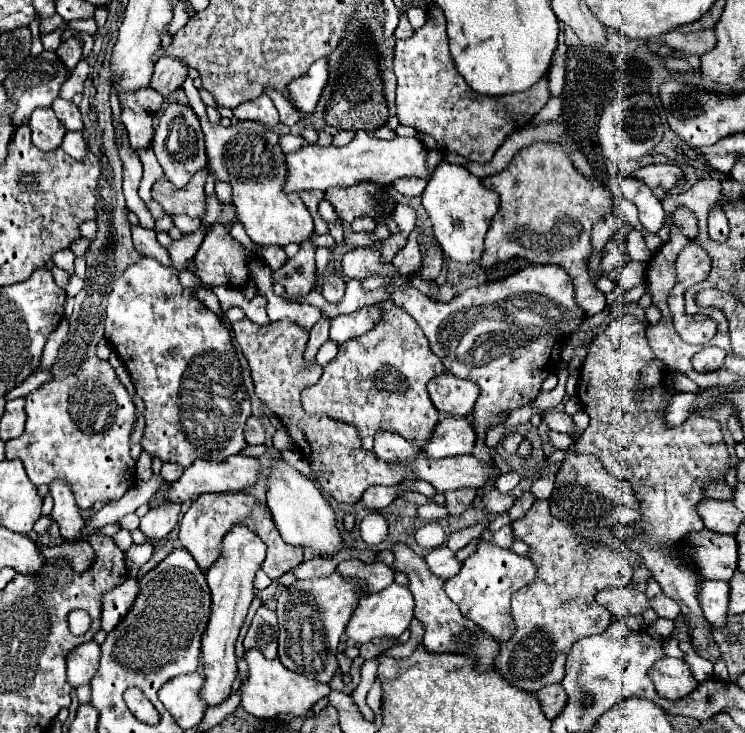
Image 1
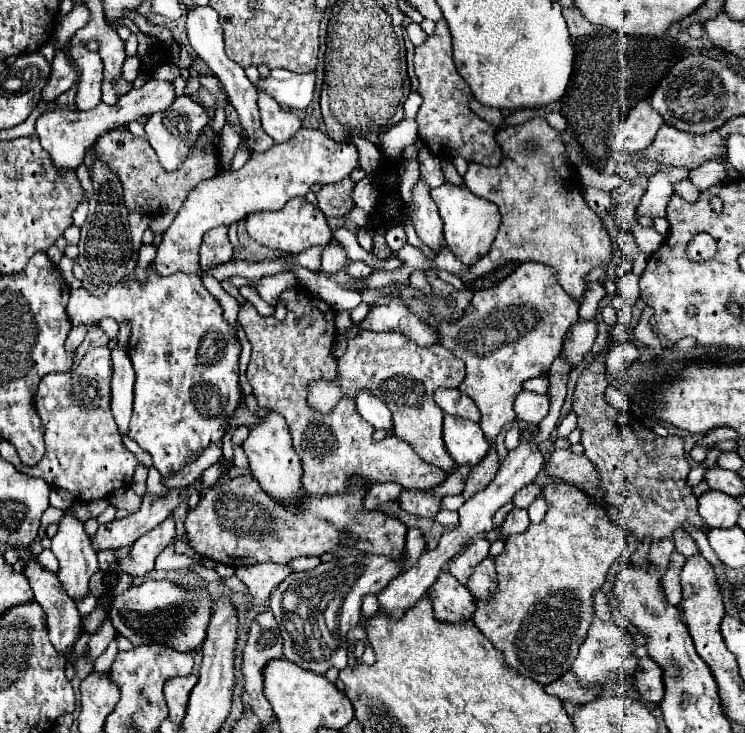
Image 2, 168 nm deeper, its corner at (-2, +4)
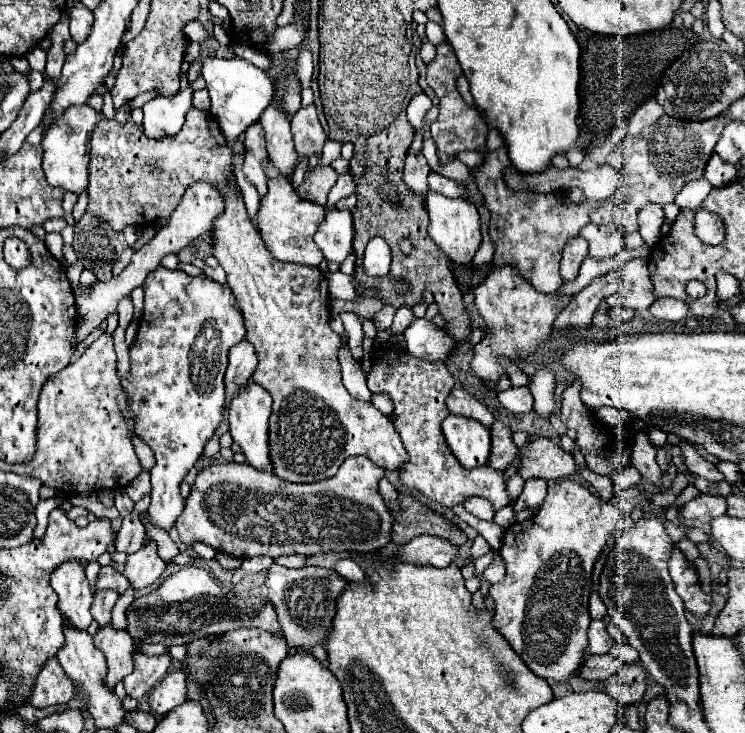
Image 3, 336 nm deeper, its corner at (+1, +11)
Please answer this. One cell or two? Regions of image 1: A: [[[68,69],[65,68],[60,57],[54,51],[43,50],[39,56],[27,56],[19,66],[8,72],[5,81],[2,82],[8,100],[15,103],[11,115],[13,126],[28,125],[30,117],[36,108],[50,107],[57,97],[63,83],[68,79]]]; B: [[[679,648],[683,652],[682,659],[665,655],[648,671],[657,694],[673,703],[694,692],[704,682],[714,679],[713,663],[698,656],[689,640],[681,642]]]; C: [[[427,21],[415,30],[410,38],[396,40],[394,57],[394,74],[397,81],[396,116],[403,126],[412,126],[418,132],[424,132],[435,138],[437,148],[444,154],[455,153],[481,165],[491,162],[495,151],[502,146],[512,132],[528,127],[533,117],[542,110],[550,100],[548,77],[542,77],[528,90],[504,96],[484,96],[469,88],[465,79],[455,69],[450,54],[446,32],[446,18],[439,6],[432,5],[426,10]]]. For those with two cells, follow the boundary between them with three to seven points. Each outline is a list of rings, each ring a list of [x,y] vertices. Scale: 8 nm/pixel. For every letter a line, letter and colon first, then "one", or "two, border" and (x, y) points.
A: one
B: two, border (682, 658), (688, 666), (697, 686)
C: one

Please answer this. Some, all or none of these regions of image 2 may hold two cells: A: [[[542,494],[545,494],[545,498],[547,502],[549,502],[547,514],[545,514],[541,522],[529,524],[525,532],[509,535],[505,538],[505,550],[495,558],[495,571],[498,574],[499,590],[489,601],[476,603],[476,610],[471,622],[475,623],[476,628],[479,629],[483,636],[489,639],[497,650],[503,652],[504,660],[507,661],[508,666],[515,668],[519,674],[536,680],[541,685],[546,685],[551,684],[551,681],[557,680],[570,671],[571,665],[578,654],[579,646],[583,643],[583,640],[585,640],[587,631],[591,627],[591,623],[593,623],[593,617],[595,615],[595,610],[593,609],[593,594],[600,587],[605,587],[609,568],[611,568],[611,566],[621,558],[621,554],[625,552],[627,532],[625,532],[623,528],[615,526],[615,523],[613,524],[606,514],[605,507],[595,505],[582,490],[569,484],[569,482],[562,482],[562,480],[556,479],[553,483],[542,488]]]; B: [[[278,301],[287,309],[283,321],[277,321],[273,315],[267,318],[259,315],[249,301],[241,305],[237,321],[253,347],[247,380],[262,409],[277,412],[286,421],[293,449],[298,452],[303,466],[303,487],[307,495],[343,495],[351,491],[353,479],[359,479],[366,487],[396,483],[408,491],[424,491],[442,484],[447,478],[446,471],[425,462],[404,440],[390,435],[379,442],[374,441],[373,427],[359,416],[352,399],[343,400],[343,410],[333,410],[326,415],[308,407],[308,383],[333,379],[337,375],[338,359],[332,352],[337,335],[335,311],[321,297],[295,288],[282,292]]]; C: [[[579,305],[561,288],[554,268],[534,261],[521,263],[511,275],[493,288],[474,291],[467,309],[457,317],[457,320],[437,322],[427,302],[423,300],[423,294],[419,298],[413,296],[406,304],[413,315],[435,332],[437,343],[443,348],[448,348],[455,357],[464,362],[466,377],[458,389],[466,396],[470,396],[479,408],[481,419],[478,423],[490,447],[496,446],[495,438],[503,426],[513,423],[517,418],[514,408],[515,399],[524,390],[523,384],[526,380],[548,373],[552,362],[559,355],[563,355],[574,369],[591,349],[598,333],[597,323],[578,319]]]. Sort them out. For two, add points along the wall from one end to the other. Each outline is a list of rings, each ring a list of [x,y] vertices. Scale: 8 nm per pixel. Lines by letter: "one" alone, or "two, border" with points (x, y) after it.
A: one
B: one
C: two, border (578, 319), (566, 332), (560, 354)

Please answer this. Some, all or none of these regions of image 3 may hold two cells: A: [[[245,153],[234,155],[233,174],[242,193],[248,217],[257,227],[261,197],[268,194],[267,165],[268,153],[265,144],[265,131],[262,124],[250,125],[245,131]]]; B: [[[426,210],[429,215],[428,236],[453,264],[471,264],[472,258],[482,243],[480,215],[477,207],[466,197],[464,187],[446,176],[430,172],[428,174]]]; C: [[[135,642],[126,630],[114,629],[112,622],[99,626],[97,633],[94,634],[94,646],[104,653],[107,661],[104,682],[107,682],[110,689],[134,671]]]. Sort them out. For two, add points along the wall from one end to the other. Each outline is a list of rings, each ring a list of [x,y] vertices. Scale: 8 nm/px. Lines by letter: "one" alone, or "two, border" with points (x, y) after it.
A: two, border (245, 153), (241, 170), (260, 197)
B: two, border (429, 190), (440, 192), (452, 198), (467, 199)
C: one

